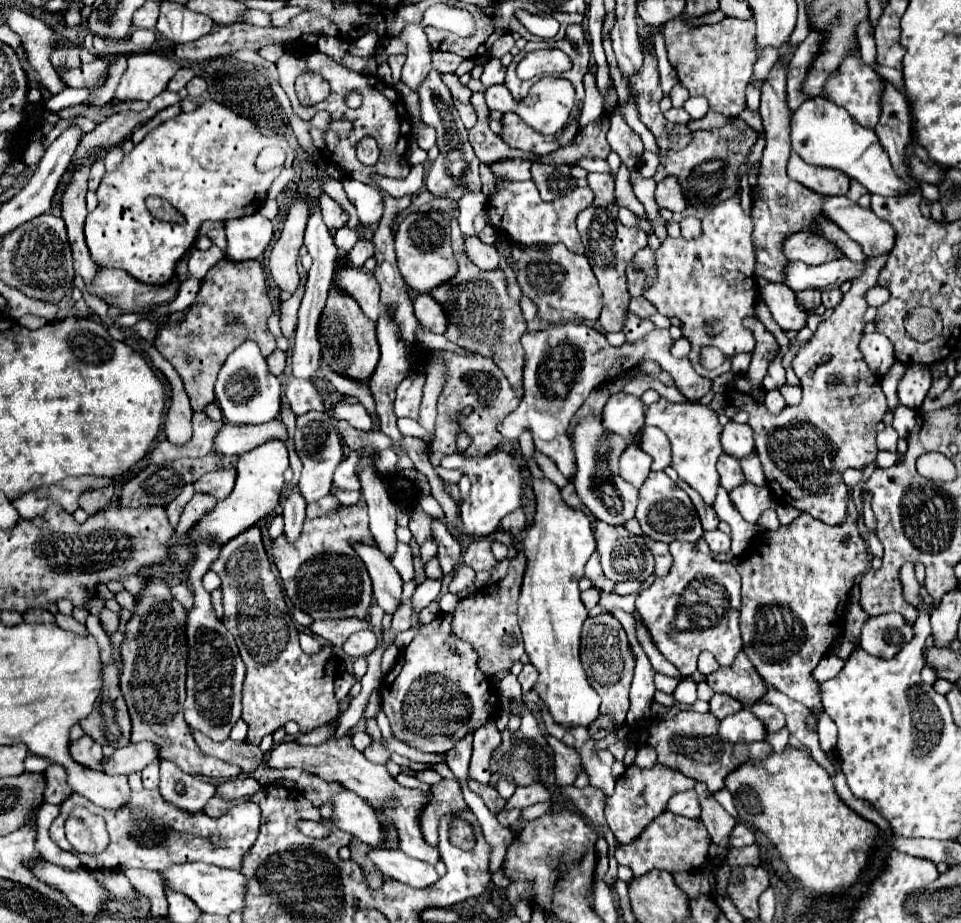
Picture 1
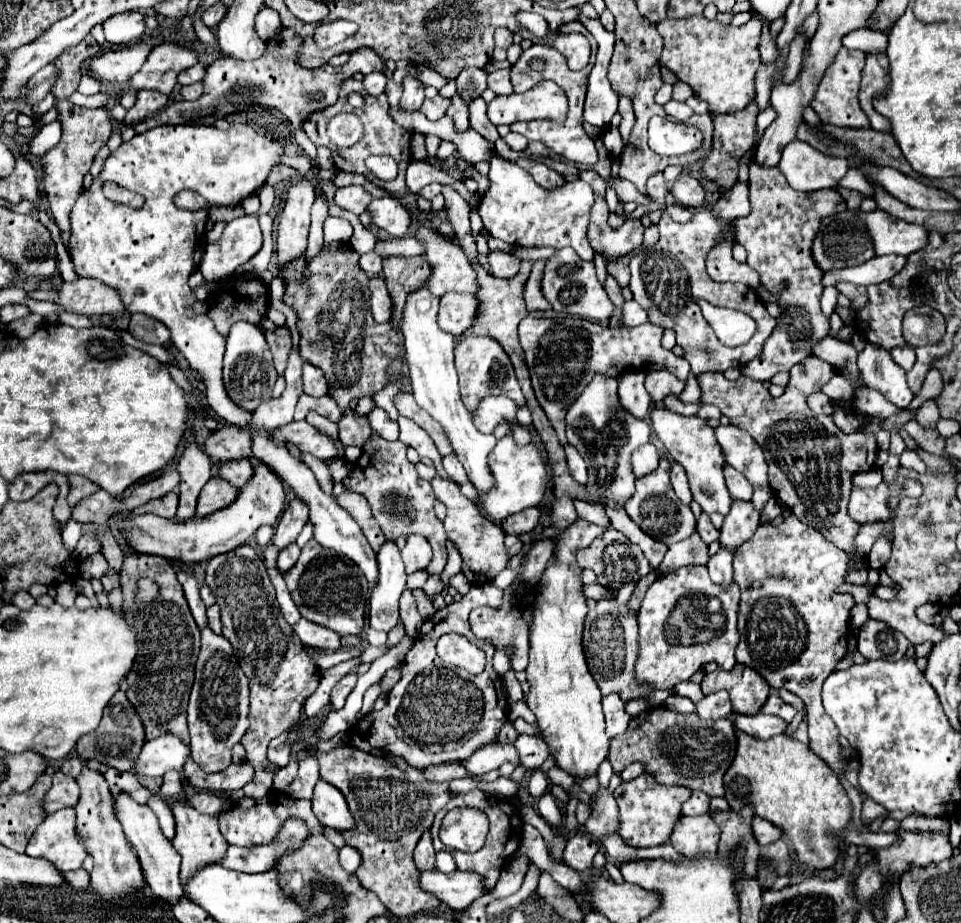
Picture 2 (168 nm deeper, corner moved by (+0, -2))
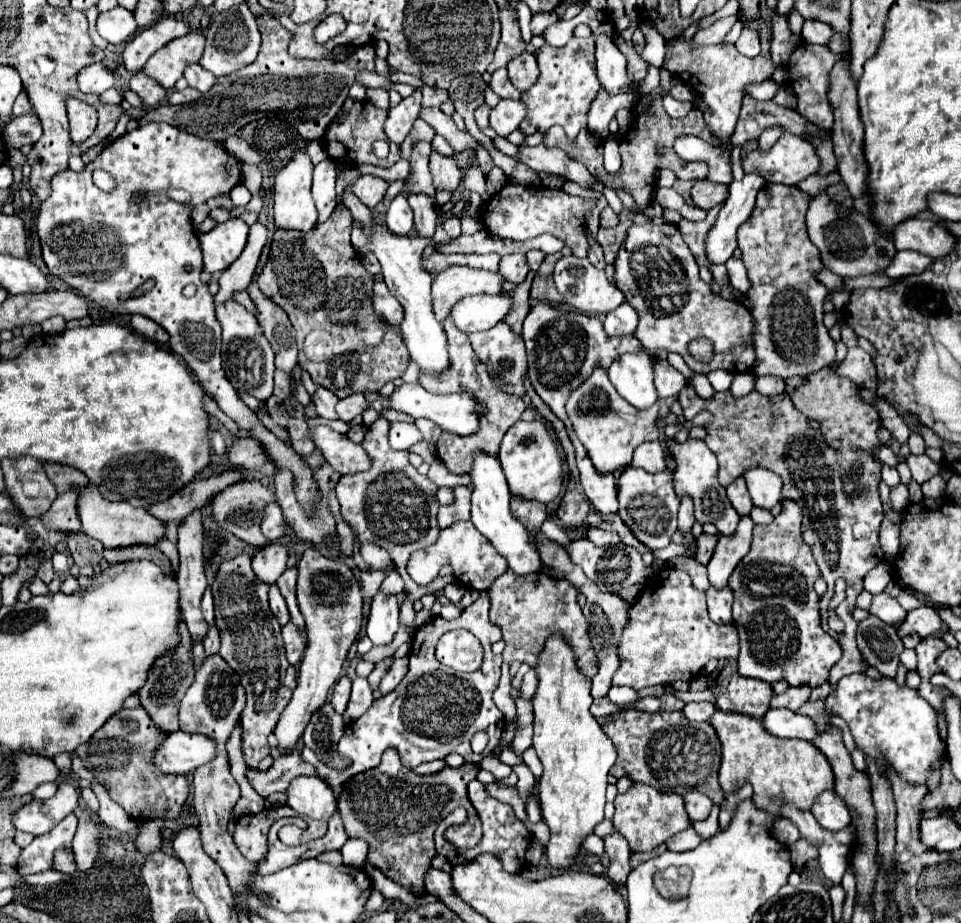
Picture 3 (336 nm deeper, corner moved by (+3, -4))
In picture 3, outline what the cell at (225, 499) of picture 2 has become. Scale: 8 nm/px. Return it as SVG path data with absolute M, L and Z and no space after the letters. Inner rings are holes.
M241 480L235 482L231 486L227 486L225 490L221 490L213 500L211 500L211 512L213 512L213 520L221 526L227 528L231 534L235 534L239 540L253 544L253 546L265 546L265 536L261 534L261 518L263 518L263 506L267 502L271 502L273 490L263 486L259 480Z

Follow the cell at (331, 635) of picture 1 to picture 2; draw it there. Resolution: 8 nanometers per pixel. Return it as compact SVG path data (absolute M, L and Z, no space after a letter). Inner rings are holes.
M300 620L298 624L292 626L294 634L300 638L304 648L314 648L314 650L340 650L340 636L334 636L328 628L320 628L318 624L310 624L308 620Z

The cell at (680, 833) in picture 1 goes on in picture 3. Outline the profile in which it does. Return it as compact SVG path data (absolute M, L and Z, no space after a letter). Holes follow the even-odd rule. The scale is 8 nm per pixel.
M689 826L687 830L683 830L671 838L667 842L667 848L673 852L685 852L685 850L693 850L695 846L699 846L699 842L703 842L703 838L699 838L699 834L695 834L695 828Z

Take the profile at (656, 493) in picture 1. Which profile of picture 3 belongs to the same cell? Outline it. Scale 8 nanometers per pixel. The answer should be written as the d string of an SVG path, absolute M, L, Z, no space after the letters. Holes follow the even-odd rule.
M629 466L619 476L619 516L629 530L651 550L659 550L671 544L671 536L677 532L679 498L673 490L673 472L667 468L657 474L649 474L641 468Z

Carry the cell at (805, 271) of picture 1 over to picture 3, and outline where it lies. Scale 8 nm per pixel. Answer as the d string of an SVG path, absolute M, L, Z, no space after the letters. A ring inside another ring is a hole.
M901 250L891 260L891 266L887 266L887 270L883 270L879 274L885 274L885 276L897 280L897 278L903 278L903 276L911 276L911 274L923 272L931 262L933 260L929 256L917 254L913 250Z

